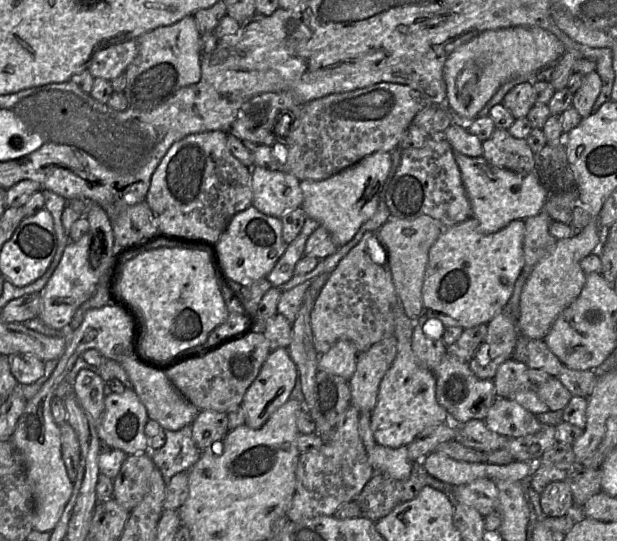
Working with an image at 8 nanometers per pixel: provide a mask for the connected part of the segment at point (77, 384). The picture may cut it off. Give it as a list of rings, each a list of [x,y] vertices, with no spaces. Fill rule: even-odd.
[[[88,369],[80,370],[73,383],[75,396],[96,428],[104,414],[105,384],[101,376]]]

